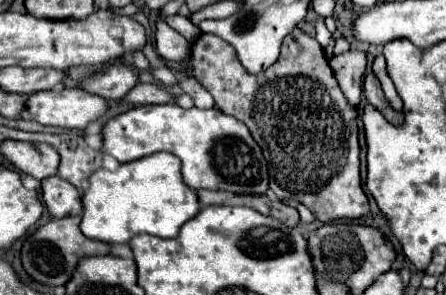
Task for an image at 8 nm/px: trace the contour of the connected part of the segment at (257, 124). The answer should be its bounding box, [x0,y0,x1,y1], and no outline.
[187,28,369,222]

